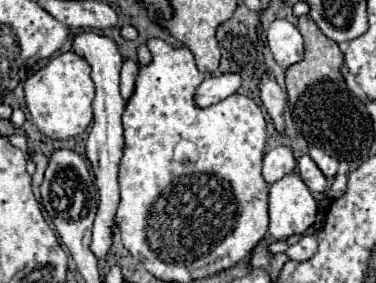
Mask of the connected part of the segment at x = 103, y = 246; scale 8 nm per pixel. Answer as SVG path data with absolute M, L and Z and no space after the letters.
M81 33L73 39L73 51L81 57L87 59L91 65L91 79L95 83L95 99L93 99L93 125L87 137L87 159L91 163L93 175L95 175L95 185L99 191L99 209L95 217L95 227L93 227L93 237L91 237L91 249L97 259L103 259L113 245L113 235L115 235L115 211L119 205L119 163L121 163L121 153L125 147L123 141L123 127L121 127L121 115L127 105L127 101L119 95L119 71L121 71L121 55L113 39L97 35L97 33Z

